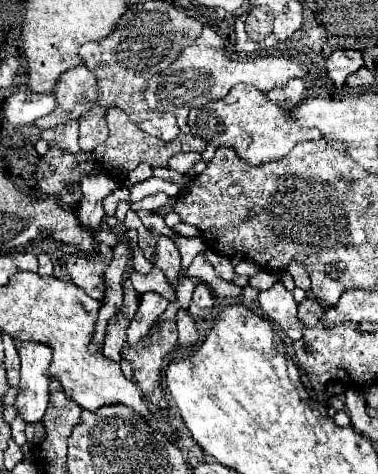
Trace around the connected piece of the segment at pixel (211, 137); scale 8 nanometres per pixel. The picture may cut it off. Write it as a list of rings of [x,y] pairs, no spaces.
[[[235,85],[225,99],[207,103],[207,108],[192,109],[188,115],[188,125],[195,137],[201,137],[215,147],[227,145],[235,149],[249,165],[283,159],[299,141],[321,139],[319,129],[299,125],[287,109],[267,99],[253,85]]]

